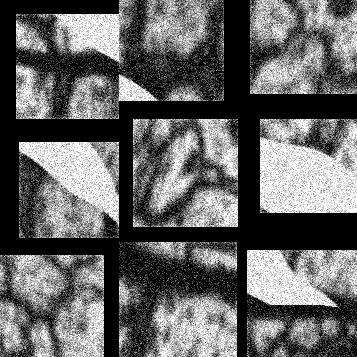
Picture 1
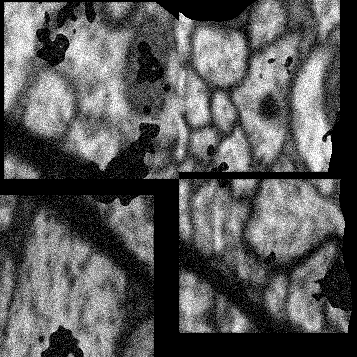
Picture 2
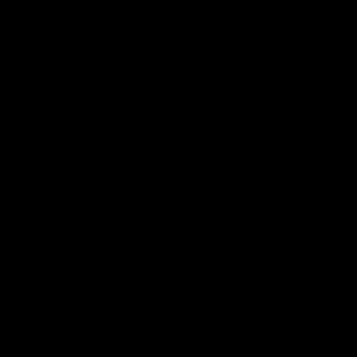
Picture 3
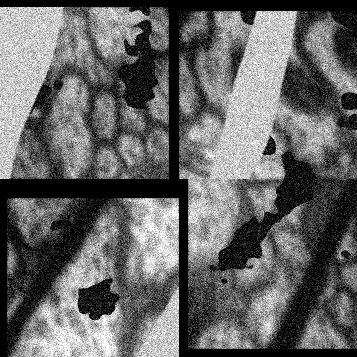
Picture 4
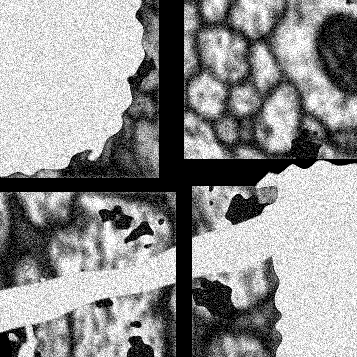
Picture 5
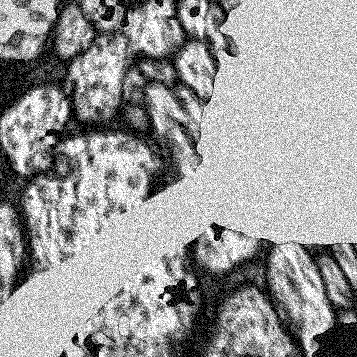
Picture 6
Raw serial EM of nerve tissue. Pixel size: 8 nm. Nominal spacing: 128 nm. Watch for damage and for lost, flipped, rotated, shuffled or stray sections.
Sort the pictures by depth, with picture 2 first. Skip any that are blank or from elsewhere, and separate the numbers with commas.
2, 4, 6, 5, 1

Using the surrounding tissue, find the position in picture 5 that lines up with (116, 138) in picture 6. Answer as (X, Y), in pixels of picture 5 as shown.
(140, 208)

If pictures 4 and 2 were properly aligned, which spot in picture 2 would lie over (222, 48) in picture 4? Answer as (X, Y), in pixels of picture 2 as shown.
(253, 85)

